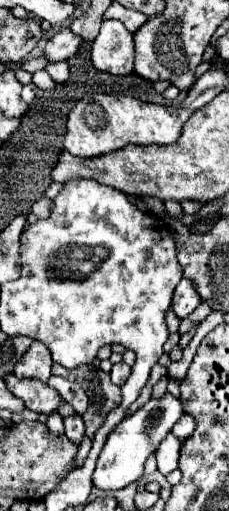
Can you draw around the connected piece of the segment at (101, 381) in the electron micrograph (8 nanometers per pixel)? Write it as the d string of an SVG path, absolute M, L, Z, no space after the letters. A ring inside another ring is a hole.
M54 364L52 374L74 380L86 390L86 394L90 398L90 406L82 418L86 424L86 436L94 438L94 432L98 430L98 426L102 426L106 414L120 404L120 398L122 398L120 388L112 384L108 372L104 372L104 370L100 370L100 366L92 366L92 364L80 364L72 370L68 370L60 364Z

